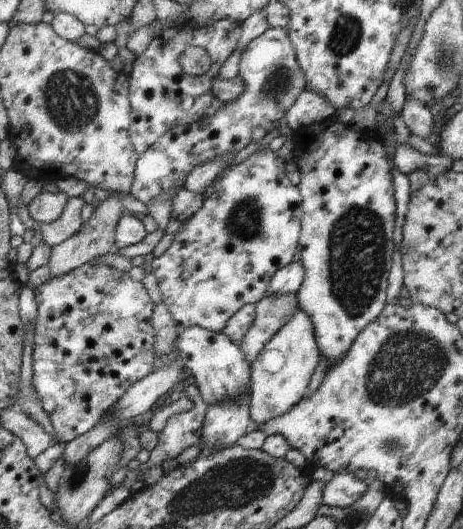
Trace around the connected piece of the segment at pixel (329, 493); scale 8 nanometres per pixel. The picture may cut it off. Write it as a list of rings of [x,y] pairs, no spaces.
[[[352,473],[333,474],[322,488],[321,504],[332,508],[346,508],[366,492],[366,486],[365,482]]]

